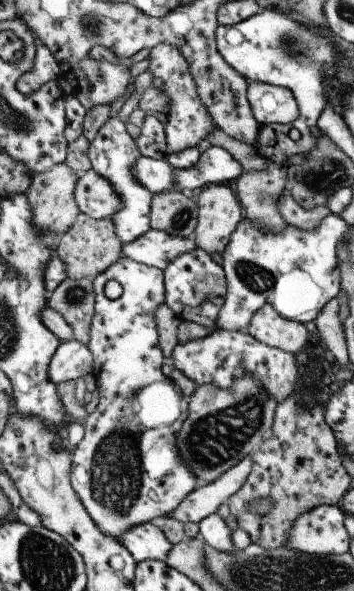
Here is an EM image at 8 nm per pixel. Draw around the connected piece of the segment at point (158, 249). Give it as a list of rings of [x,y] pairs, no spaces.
[[[150,229],[143,237],[130,244],[123,244],[121,256],[126,255],[150,268],[165,271],[166,267],[181,254],[198,249],[193,237],[177,237],[166,231]]]

